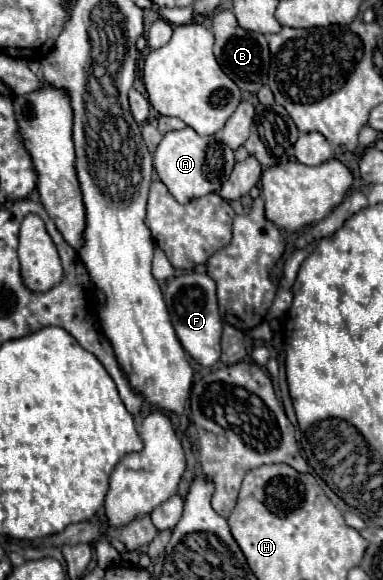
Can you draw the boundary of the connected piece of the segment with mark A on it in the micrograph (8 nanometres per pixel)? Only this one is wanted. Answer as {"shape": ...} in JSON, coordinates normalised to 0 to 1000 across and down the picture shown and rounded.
{"shape":[[[480,221],[465,228],[439,228],[418,241],[407,262],[402,262],[402,290],[418,303],[418,310],[433,317],[444,334],[486,352],[501,341],[538,338],[548,331],[569,331],[580,321],[580,248],[559,234],[517,234],[501,221]]]}

